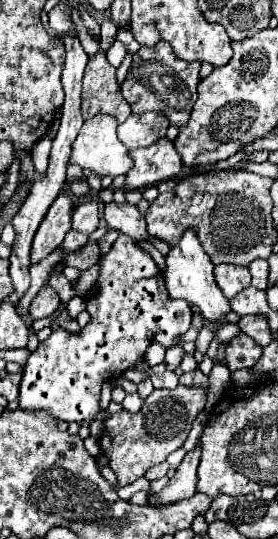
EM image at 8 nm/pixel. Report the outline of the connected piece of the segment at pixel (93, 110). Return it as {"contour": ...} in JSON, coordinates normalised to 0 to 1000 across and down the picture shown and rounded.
{"contour":[[[367,98],[324,106],[295,161],[295,217],[331,221],[353,210],[403,213],[424,228],[468,213],[468,195],[417,154],[417,128]]]}

